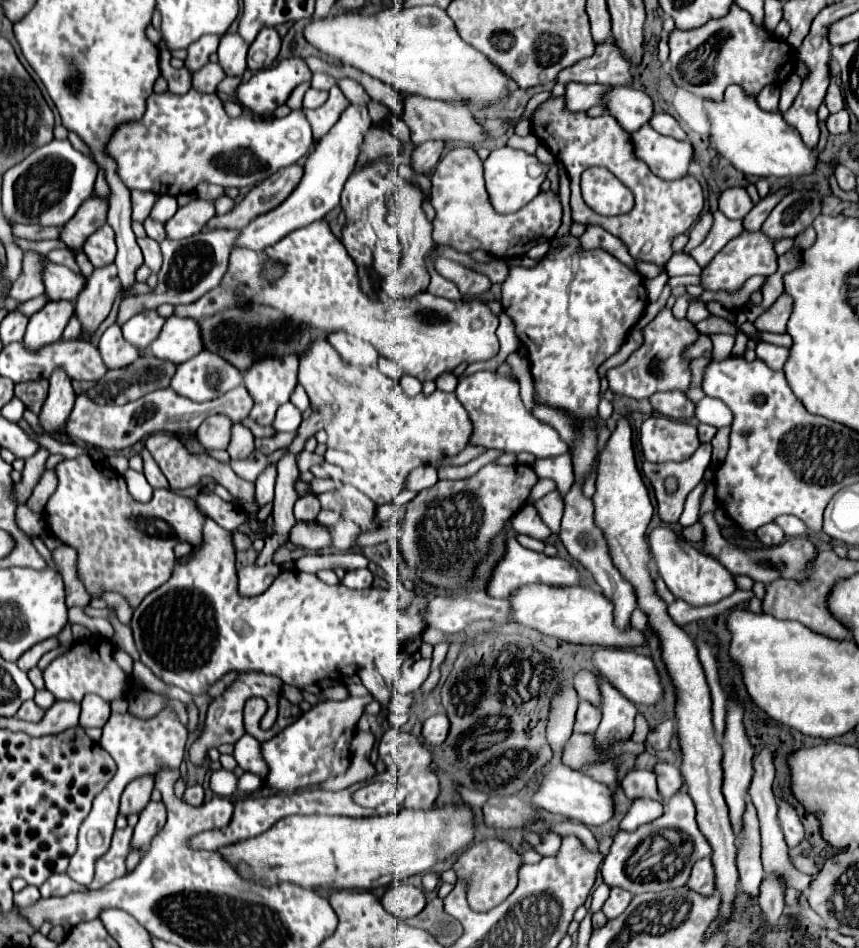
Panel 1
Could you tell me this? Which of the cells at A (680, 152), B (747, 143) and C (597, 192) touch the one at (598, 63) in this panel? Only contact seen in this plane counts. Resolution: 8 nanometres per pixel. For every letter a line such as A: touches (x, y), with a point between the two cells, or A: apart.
A: apart
B: apart
C: apart

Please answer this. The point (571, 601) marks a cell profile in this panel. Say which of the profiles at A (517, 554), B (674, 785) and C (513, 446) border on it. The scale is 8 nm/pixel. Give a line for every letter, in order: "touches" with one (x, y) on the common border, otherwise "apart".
A: touches (542, 583)
B: apart
C: apart

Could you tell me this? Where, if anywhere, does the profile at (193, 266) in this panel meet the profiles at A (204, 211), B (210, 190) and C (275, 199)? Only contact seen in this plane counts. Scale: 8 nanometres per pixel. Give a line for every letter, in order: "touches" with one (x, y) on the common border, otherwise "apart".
A: touches (185, 238)
B: apart
C: touches (222, 228)

